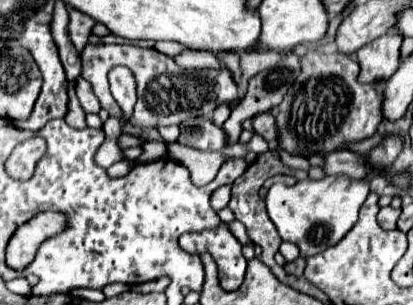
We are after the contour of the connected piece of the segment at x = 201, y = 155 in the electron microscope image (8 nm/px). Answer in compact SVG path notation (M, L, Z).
M169 144L169 158L183 164L189 170L193 184L205 186L209 184L209 180L215 178L225 160L236 158L236 144L225 146L217 152L189 148L181 144Z

